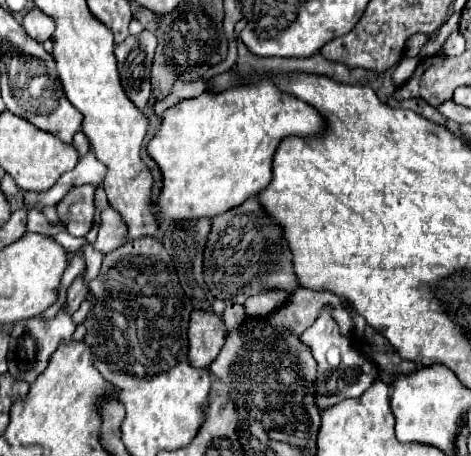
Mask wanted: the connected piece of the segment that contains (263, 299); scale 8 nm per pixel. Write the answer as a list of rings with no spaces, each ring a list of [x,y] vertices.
[[[284,290],[262,292],[262,294],[256,294],[256,296],[250,296],[244,304],[246,314],[250,314],[250,316],[270,314],[270,312],[274,312],[274,308],[278,308],[278,306],[282,306],[282,302],[286,302],[286,296],[290,296],[290,294],[284,292]]]

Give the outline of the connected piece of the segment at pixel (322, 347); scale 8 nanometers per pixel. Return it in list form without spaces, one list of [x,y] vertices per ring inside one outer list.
[[[324,310],[318,316],[318,322],[314,322],[314,326],[302,334],[302,342],[310,346],[312,356],[318,364],[314,404],[320,412],[336,406],[346,398],[358,398],[378,378],[378,366],[370,362],[370,358],[360,354],[360,350],[350,338],[342,338],[342,334],[338,332],[338,324]]]

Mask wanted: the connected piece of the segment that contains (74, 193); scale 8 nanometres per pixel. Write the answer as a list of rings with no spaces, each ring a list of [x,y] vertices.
[[[82,184],[70,188],[70,192],[56,204],[60,222],[72,236],[86,236],[92,228],[94,216],[94,184]]]

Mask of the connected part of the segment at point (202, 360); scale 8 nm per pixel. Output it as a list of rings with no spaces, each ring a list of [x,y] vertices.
[[[194,310],[188,326],[188,362],[194,368],[208,368],[224,346],[224,322],[212,310]]]

